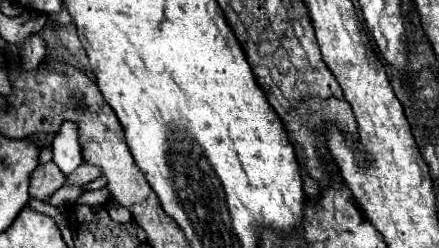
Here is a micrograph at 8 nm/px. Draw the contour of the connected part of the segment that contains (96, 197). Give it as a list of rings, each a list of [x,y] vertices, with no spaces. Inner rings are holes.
[[[100,189],[100,191],[86,191],[86,193],[82,193],[74,201],[74,205],[90,205],[90,207],[96,207],[96,205],[104,205],[108,201],[110,201],[108,191],[106,189]]]

